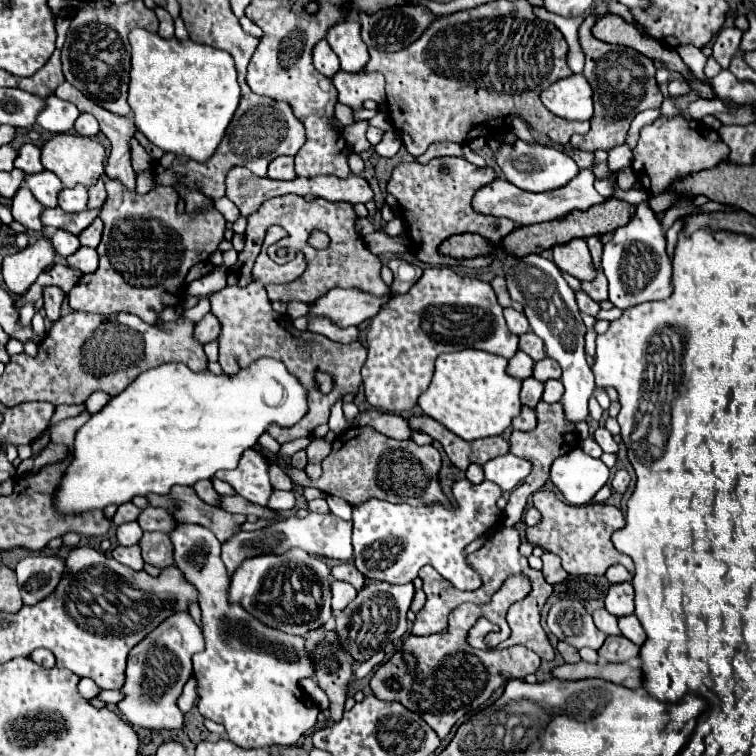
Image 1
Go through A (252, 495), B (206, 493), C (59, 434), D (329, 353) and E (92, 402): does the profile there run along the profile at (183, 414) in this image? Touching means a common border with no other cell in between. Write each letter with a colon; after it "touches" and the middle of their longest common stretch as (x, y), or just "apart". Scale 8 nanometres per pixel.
A: touches (232, 468)
B: touches (201, 479)
C: touches (76, 432)
D: touches (285, 370)
E: touches (102, 408)

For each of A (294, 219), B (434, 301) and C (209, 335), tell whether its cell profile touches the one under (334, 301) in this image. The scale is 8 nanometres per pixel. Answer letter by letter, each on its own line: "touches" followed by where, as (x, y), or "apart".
A: touches (350, 288)
B: touches (380, 308)
C: apart

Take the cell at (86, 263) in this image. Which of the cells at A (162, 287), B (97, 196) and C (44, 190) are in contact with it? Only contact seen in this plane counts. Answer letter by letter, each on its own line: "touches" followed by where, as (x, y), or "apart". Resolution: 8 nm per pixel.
A: touches (97, 263)
B: apart
C: apart

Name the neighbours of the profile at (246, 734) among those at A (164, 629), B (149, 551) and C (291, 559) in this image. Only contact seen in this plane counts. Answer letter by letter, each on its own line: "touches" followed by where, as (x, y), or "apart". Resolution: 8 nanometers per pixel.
A: touches (199, 651)
B: touches (172, 547)
C: touches (252, 615)

